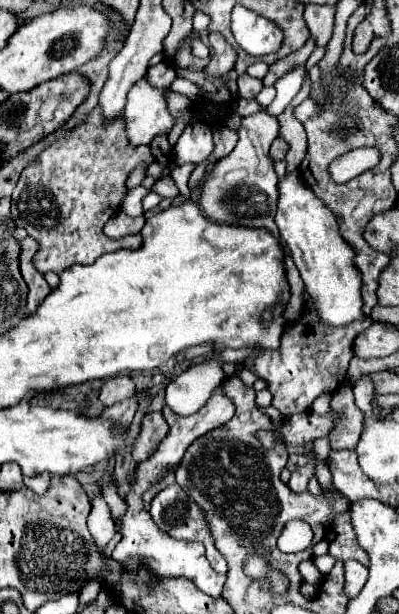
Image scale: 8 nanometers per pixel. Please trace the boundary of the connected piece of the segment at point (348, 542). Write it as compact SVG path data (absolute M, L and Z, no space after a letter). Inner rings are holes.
M342 513L340 517L334 519L334 531L336 531L336 539L330 543L328 553L336 561L354 559L354 561L360 561L362 565L368 567L368 555L358 545L356 537L354 537L354 531L352 531L352 525L350 525L350 519L348 519L348 513Z

